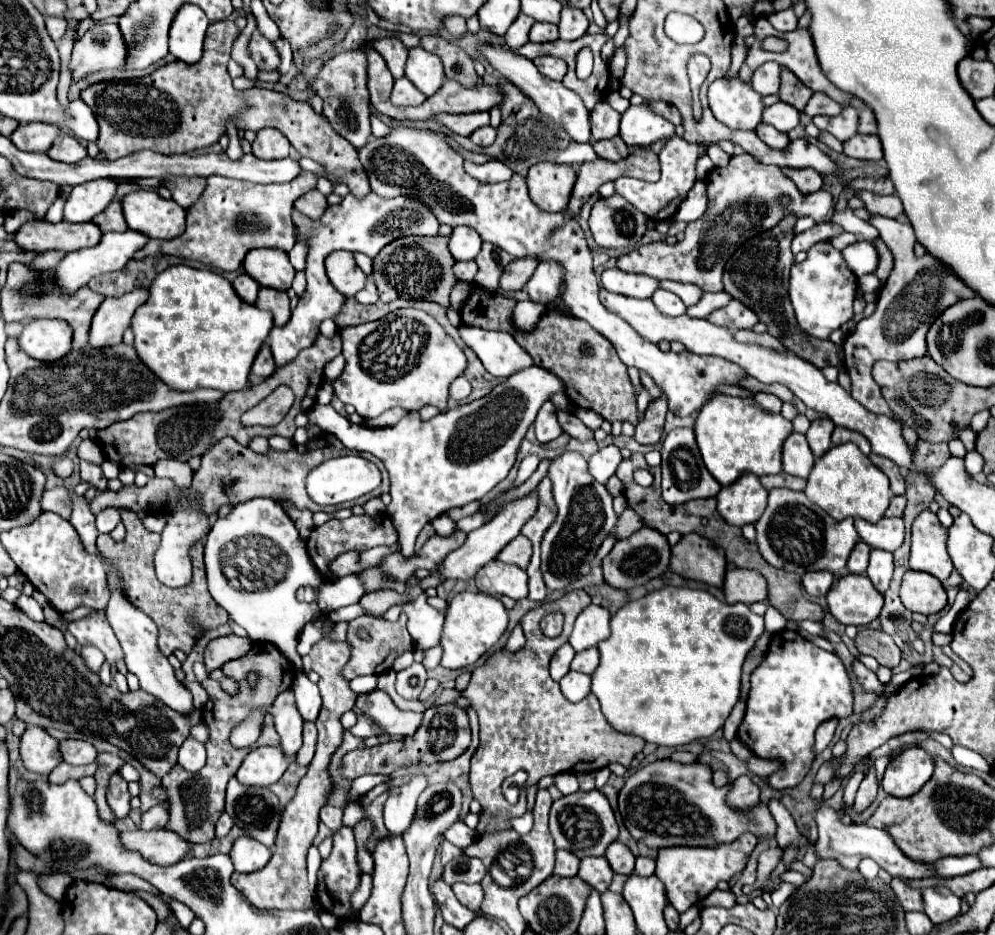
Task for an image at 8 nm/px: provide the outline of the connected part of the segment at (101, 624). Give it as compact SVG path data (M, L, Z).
M90 615L80 621L66 621L64 617L60 617L54 625L58 629L68 629L78 639L80 645L98 647L104 653L110 667L114 667L116 661L124 659L124 651L120 649L120 643L116 641L112 627L102 615Z

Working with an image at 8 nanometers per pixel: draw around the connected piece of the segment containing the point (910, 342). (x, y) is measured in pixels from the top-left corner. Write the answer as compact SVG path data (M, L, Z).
M878 215L872 221L872 225L878 229L880 239L892 251L894 269L884 289L880 289L878 293L876 311L870 317L862 319L856 325L856 331L852 331L846 337L842 345L844 347L844 367L848 375L852 377L852 397L872 413L894 417L894 413L890 411L888 403L884 401L880 393L880 387L872 379L872 365L880 359L904 361L908 353L926 353L926 333L932 321L940 317L938 313L952 307L954 303L962 299L976 297L976 291L964 285L964 281L960 281L960 277L956 277L956 273L952 273L952 269L942 265L942 261L938 261L936 257L928 253L924 257L914 255L914 249L912 249L914 229L910 223L900 223L898 219L888 219L888 217Z

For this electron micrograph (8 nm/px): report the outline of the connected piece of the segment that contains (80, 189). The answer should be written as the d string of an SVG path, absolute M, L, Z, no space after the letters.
M96 179L84 185L76 185L64 205L64 221L82 223L92 221L92 217L106 209L116 193L116 183L112 179Z

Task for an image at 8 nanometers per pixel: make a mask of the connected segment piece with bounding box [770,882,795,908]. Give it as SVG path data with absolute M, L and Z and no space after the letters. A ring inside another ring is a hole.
M786 882L781 883L777 889L773 890L770 893L773 906L775 908L779 908L780 905L784 903L784 901L787 901L790 898L794 890L795 890L794 885Z

